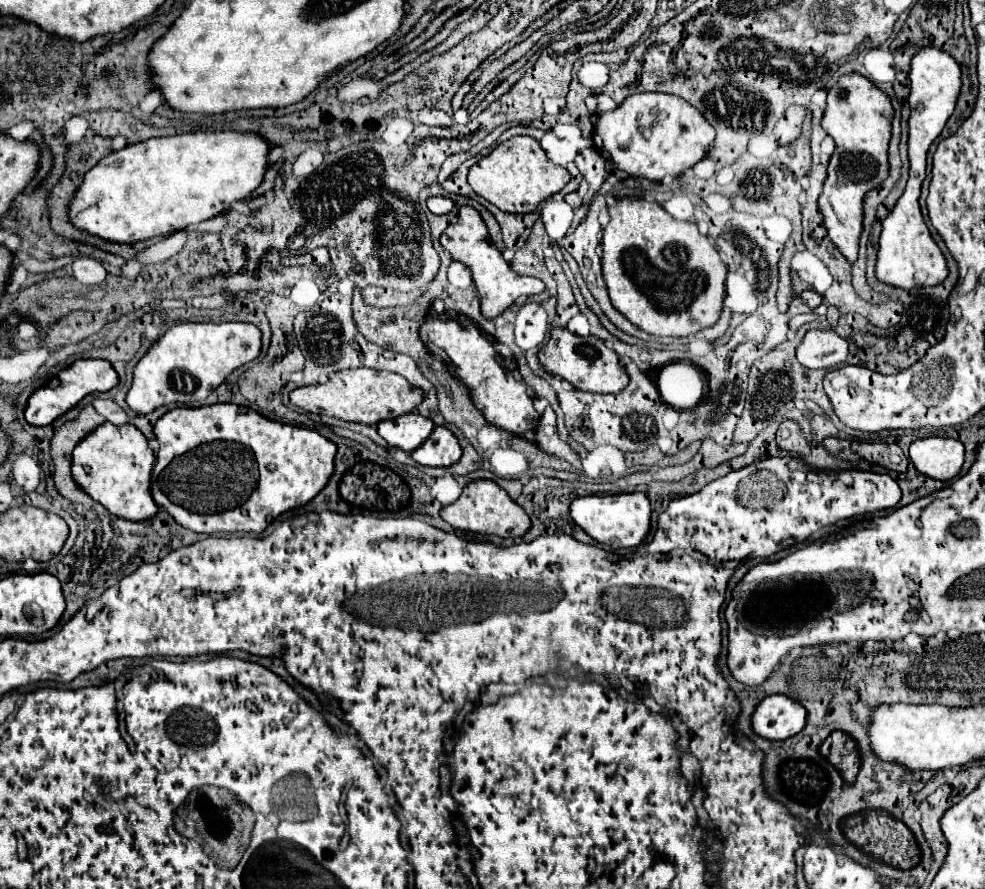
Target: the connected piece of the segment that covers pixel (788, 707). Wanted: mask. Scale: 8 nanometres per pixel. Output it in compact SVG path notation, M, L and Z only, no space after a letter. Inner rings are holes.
M784 694L766 696L752 714L754 732L768 740L788 740L806 726L806 708Z

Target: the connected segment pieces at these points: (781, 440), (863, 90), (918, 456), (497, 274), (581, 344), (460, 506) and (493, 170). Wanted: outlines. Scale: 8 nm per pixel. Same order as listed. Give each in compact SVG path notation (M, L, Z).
M784 420L776 432L776 442L782 450L798 454L798 456L808 456L810 454L810 444L806 442L802 428L794 420Z
M846 74L828 90L822 128L834 138L836 150L828 164L828 178L820 194L820 212L830 240L848 262L856 262L864 230L864 196L888 178L888 144L892 138L894 108L890 96L860 74Z
M920 438L910 446L910 460L918 472L934 480L954 478L964 462L964 444L954 438Z
M460 206L458 208L458 220L452 222L444 234L440 236L440 244L444 250L450 252L450 256L462 264L466 264L472 270L472 278L482 302L482 314L486 318L496 318L500 316L504 310L508 310L520 296L534 296L546 290L544 282L538 278L530 278L530 276L518 276L510 264L502 258L502 252L492 246L490 238L488 238L488 228L482 220L482 216L478 214L476 208L472 206Z
M566 328L550 330L550 340L538 352L538 358L550 374L572 382L578 390L616 394L616 392L624 390L630 380L626 368L620 364L618 354L612 348L608 348L604 344L604 340L600 340L596 336L578 336L578 334L568 332Z
M474 480L474 482L470 482L456 502L442 508L440 516L450 526L454 526L458 530L468 530L468 532L476 532L476 534L494 534L494 536L500 536L500 538L520 538L532 526L528 514L524 512L524 508L518 506L506 494L506 490L498 488L498 484L492 482L492 480Z
M516 136L492 150L490 156L482 158L470 168L468 184L476 194L492 202L510 214L534 212L546 198L560 192L570 182L570 172L554 164L542 150L540 142L528 136Z

